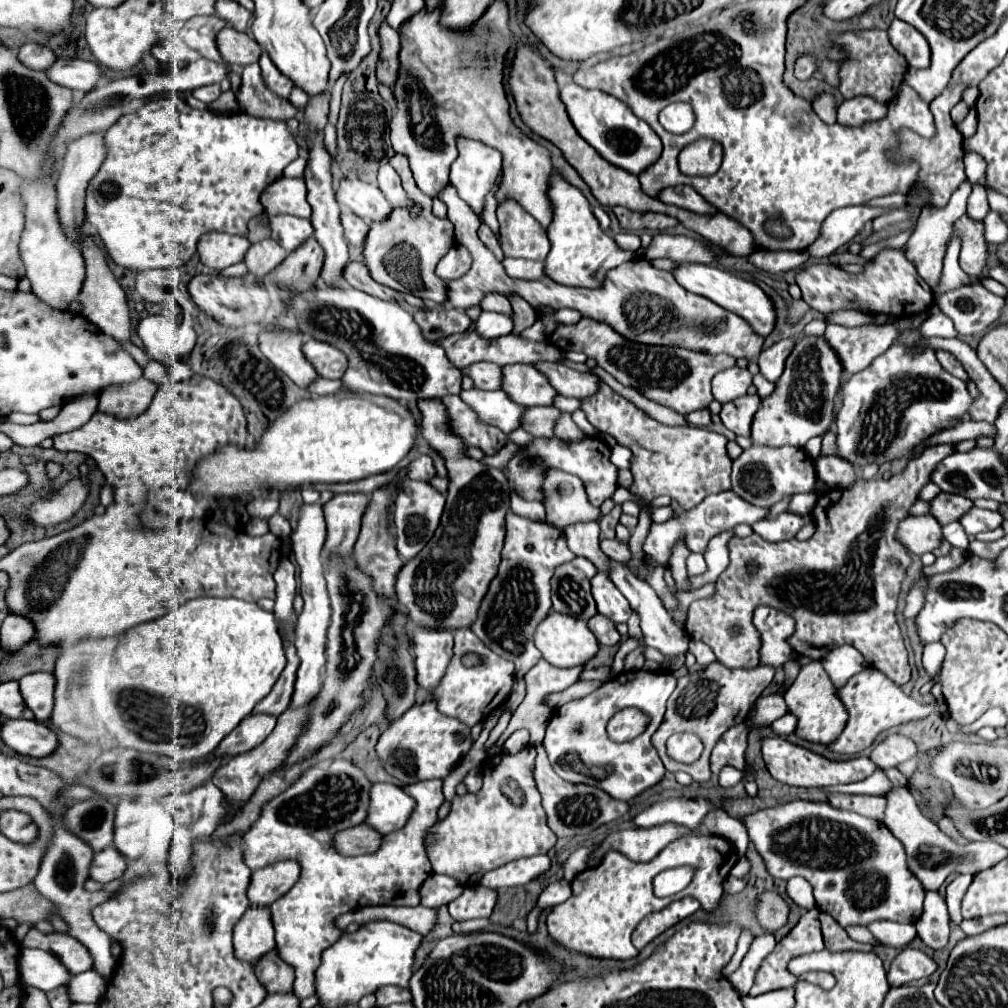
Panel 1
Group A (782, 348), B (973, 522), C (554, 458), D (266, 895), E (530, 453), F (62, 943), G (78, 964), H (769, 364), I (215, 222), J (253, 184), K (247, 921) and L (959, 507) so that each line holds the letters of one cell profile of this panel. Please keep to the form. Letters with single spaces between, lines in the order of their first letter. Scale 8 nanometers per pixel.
A H
B
C E
D
F G
I J
K
L

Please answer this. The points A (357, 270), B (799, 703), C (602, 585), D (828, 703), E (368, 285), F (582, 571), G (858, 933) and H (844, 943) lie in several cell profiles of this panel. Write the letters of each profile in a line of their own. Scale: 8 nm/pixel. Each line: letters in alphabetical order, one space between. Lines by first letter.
A E
B D
C
F
G
H

